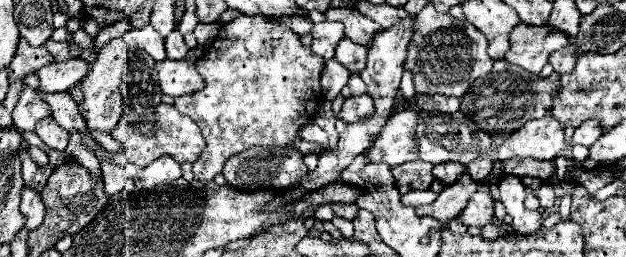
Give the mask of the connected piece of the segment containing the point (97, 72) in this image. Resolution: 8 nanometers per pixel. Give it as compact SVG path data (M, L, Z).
M115 38L109 42L107 48L103 48L97 56L97 62L89 76L83 80L83 94L85 100L81 102L83 118L87 120L87 126L93 130L103 130L103 132L113 132L117 126L121 114L123 114L123 104L121 104L121 82L123 82L123 72L125 72L125 62L127 62L127 48L123 38Z

